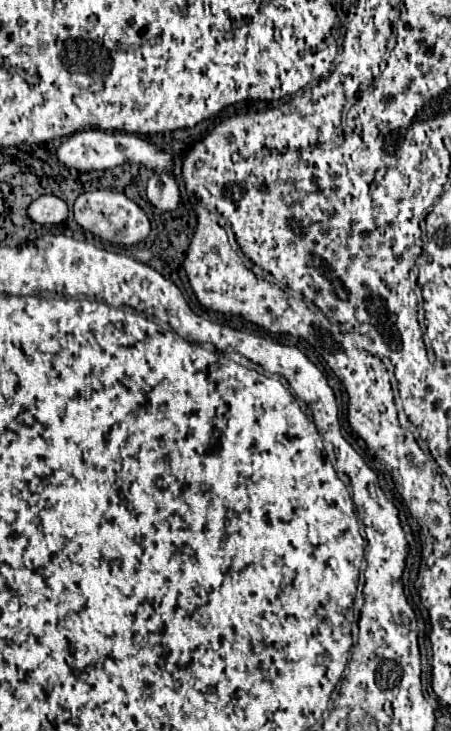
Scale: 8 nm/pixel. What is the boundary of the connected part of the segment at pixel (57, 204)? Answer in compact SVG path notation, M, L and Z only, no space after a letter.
M41 195L29 205L29 217L41 225L57 225L67 219L67 203L55 195Z

